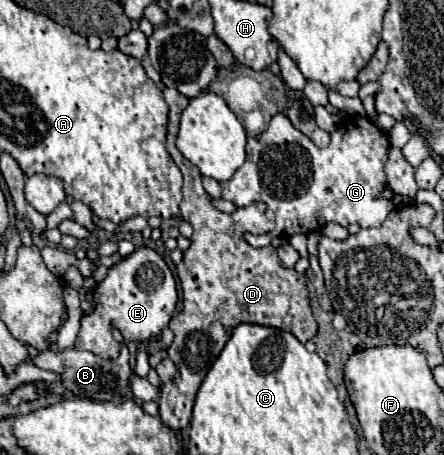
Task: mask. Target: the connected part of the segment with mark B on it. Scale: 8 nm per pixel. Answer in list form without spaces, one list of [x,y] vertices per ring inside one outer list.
[[[127,347],[121,349],[117,359],[103,359],[91,351],[79,351],[79,349],[67,349],[63,353],[55,353],[49,349],[47,353],[39,353],[37,357],[31,357],[33,363],[39,369],[53,371],[61,377],[61,383],[67,391],[71,391],[79,399],[91,399],[91,401],[111,401],[111,403],[123,403],[129,397],[131,391],[131,365],[129,365],[129,351]]]

